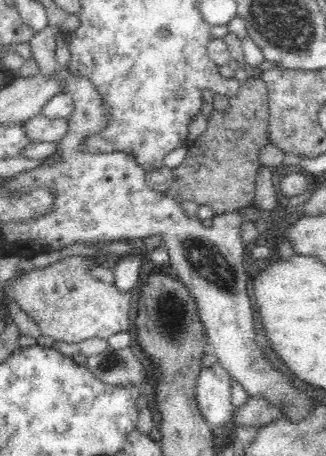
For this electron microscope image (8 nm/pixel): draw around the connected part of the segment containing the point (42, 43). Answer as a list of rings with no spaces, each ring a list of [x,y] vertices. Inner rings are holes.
[[[47,25],[42,31],[38,31],[32,35],[29,40],[33,57],[38,62],[42,76],[52,74],[56,69],[60,68],[60,64],[56,62],[56,34],[59,32],[58,27]]]

